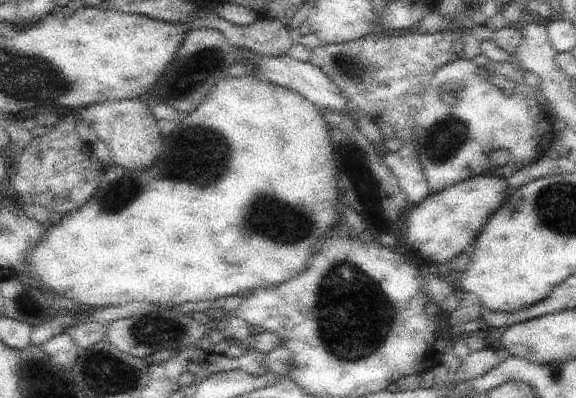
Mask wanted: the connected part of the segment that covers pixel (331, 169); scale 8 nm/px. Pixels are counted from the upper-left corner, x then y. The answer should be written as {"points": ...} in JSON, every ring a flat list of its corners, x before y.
{"points":[[255,75,227,77,213,86,205,99,190,113,182,118,178,128,164,140,164,154,154,162,150,170,133,171,123,166,110,165,96,192,79,209,65,214,58,224,52,224,40,241,27,254,27,264,31,271,25,274,36,278,43,292,50,289,62,297,72,299,85,309,115,307,138,302,152,304,183,305,203,300,232,296,242,292,253,292,254,289,271,287,282,281,297,277,309,266,317,242,332,229,337,229,340,216,337,195,337,163,335,150,331,143,330,133,324,118,315,104,295,90,282,85,264,81]]}

